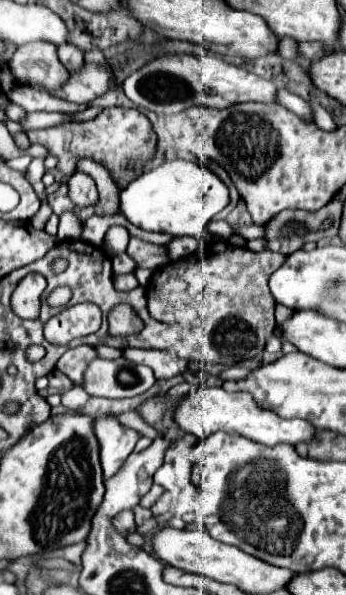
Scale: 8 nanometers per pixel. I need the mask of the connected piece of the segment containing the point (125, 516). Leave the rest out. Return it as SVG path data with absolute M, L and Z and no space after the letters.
M122 511L122 513L118 513L118 515L112 519L112 525L114 525L114 529L116 529L120 535L126 535L126 533L134 527L134 513L132 513L132 511Z

